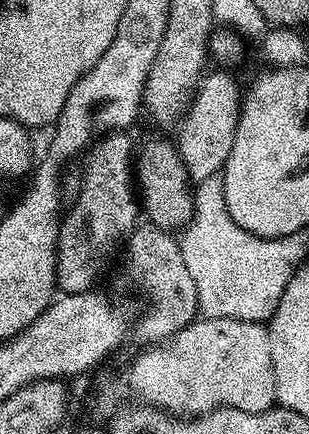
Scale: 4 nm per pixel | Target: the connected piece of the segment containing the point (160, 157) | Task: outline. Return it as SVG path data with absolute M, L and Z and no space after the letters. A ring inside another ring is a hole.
M149 139L145 144L140 144L139 150L135 155L135 183L139 188L139 203L143 208L150 224L170 233L180 232L186 228L193 217L193 193L191 180L183 161L179 157L174 140L169 139Z

